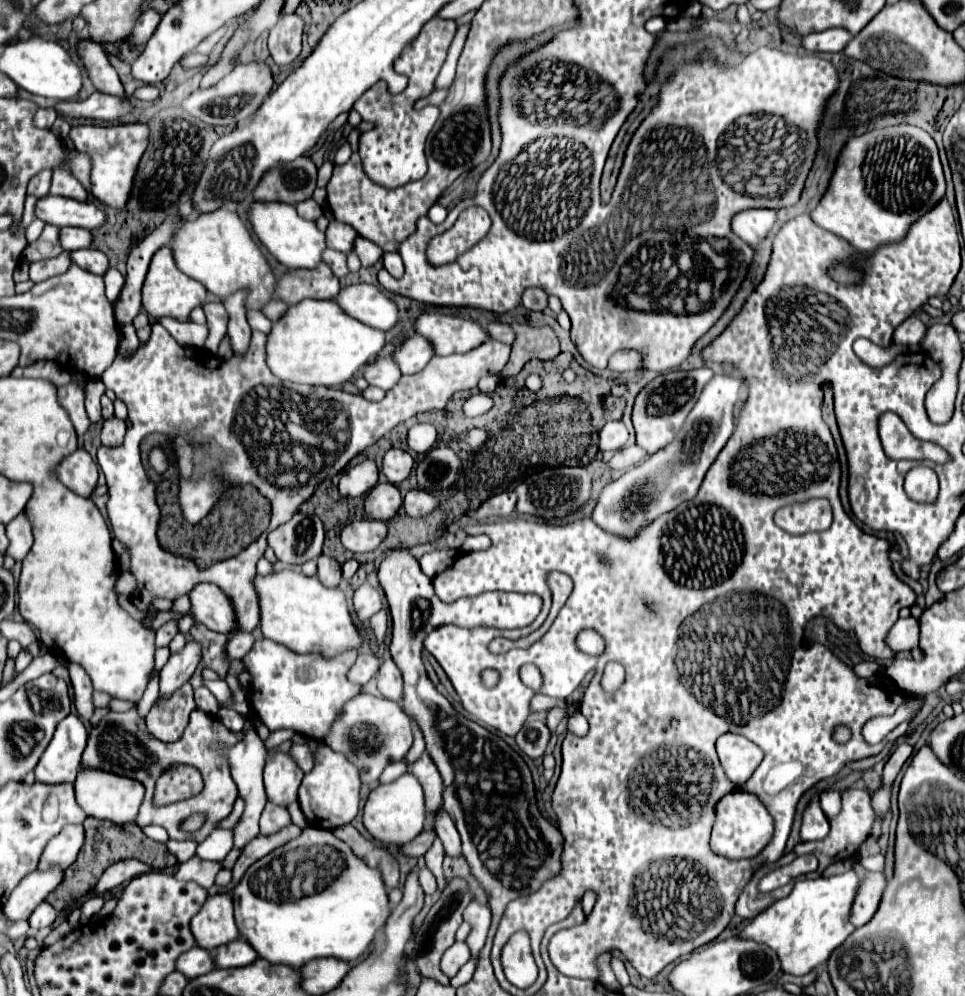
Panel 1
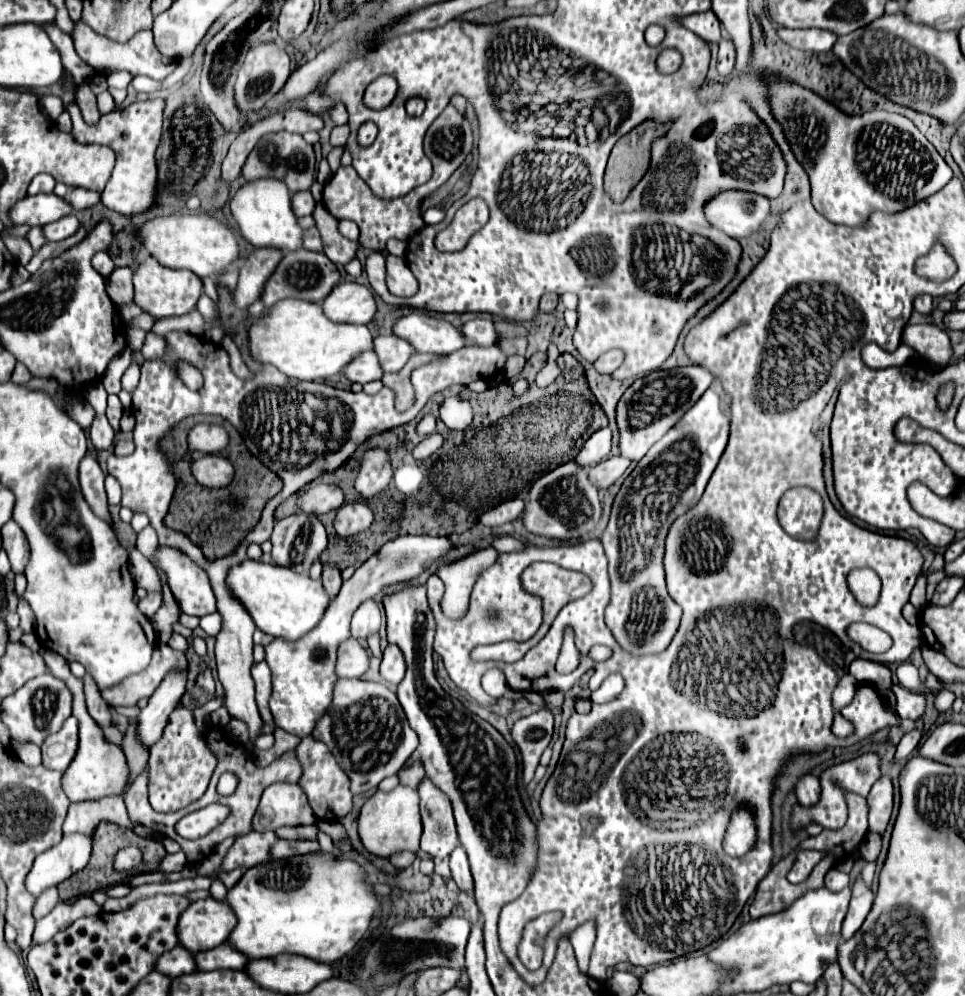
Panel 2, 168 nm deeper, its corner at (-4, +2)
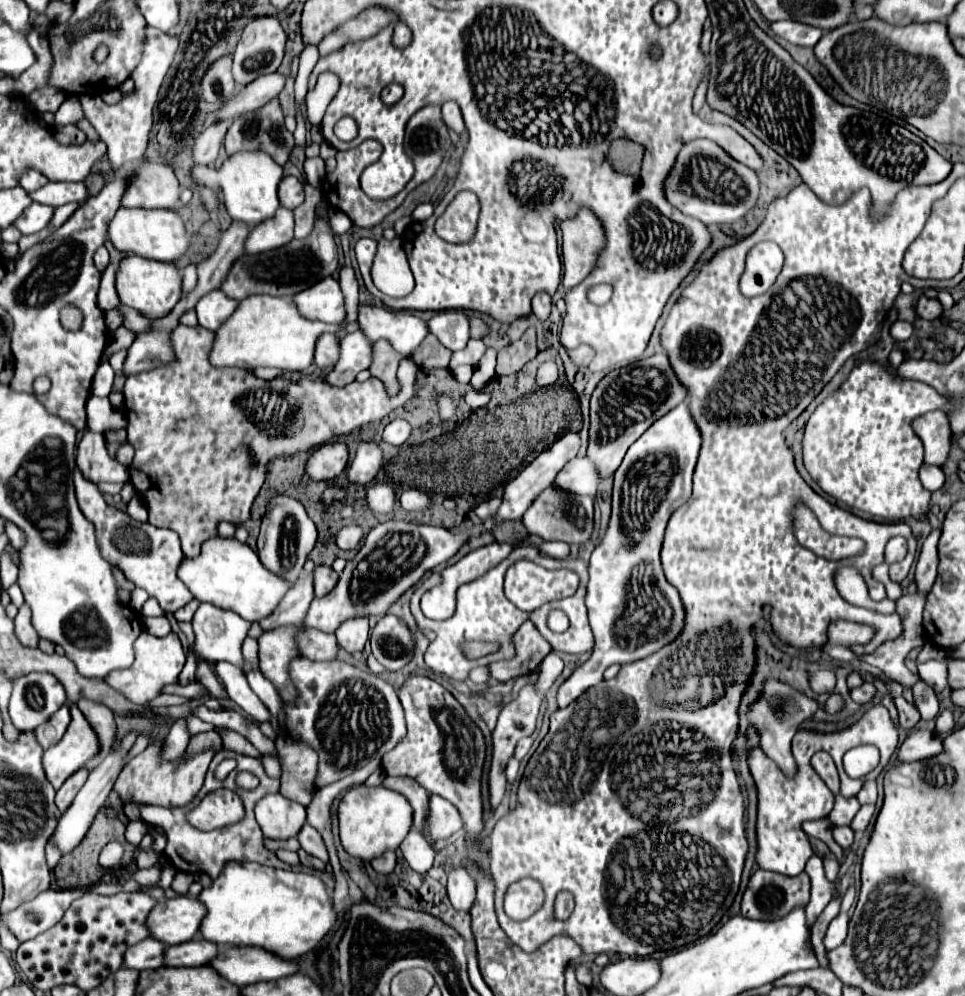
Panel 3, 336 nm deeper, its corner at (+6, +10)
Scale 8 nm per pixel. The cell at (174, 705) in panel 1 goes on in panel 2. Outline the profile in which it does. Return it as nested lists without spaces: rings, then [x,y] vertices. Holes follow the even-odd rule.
[[[186,706],[176,708],[170,714],[168,726],[160,742],[156,742],[156,746],[152,746],[150,750],[148,796],[150,796],[152,808],[156,812],[174,812],[202,798],[216,764],[218,764],[218,758],[206,744],[204,736],[198,732],[192,718],[192,710]]]

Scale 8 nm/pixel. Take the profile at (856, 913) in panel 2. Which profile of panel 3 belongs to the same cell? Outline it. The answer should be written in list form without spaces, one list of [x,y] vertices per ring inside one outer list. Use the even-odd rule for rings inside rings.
[[[840,912],[840,914],[830,922],[828,932],[826,932],[826,938],[824,938],[824,946],[826,946],[828,950],[832,950],[832,948],[836,948],[836,946],[840,946],[840,944],[844,942],[846,930],[848,930],[848,920],[850,920],[848,912]]]

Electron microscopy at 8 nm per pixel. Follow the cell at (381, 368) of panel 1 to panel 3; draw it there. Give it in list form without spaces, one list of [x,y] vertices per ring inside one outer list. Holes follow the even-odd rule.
[[[322,334],[316,344],[314,362],[320,368],[334,368],[334,362],[338,360],[338,336],[336,334]]]

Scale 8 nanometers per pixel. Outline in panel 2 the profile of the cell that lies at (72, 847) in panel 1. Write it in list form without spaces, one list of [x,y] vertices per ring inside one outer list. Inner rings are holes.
[[[104,796],[98,800],[90,800],[90,802],[72,802],[62,830],[64,830],[64,834],[72,834],[72,832],[90,834],[94,830],[94,826],[102,820],[114,822],[122,828],[134,828],[132,820],[128,818],[124,800],[118,796],[114,796],[114,798]]]

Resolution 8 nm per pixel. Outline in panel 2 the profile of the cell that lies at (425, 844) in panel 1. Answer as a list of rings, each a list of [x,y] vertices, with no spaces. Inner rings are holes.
[[[398,852],[398,854],[394,854],[394,856],[390,856],[388,860],[390,860],[390,864],[394,866],[394,868],[398,868],[398,870],[402,870],[402,868],[408,868],[412,862],[414,862],[414,854],[412,852]]]

